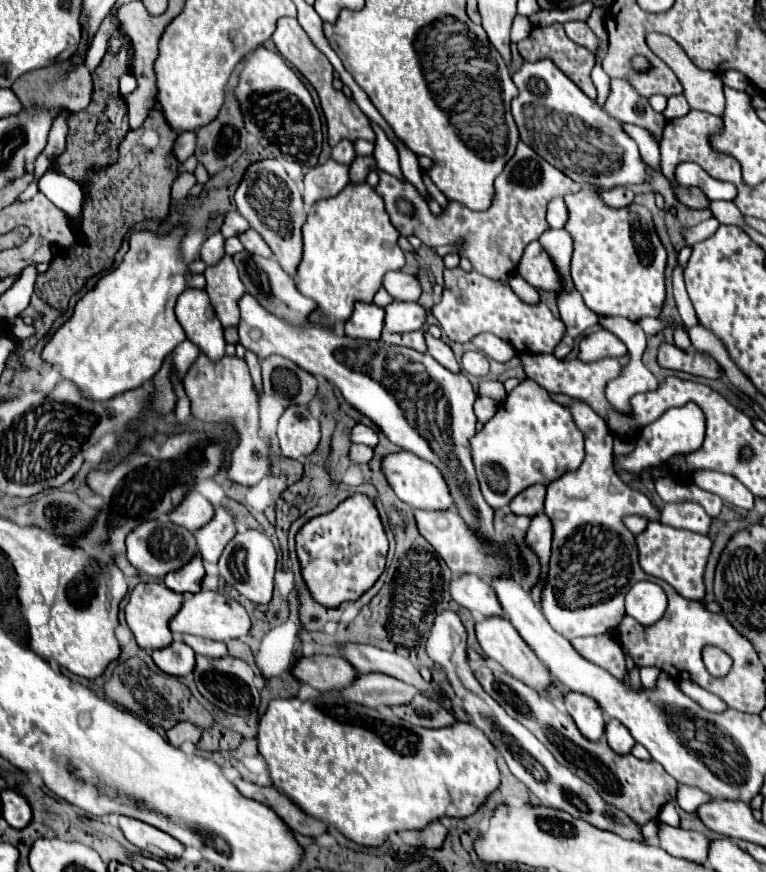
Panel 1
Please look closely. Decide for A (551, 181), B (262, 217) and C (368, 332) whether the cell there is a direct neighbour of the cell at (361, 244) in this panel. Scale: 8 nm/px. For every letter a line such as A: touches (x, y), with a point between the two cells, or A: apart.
A: touches (386, 211)
B: touches (301, 241)
C: touches (353, 309)

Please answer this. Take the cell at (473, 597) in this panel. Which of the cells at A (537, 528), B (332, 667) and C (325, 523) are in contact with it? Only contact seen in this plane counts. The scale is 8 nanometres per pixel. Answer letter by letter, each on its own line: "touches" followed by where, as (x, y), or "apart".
A: apart
B: apart
C: apart

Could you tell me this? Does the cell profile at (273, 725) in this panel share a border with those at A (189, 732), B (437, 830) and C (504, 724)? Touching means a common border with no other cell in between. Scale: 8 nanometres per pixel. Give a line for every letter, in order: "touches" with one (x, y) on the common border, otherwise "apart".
A: apart
B: touches (431, 824)
C: touches (484, 735)

